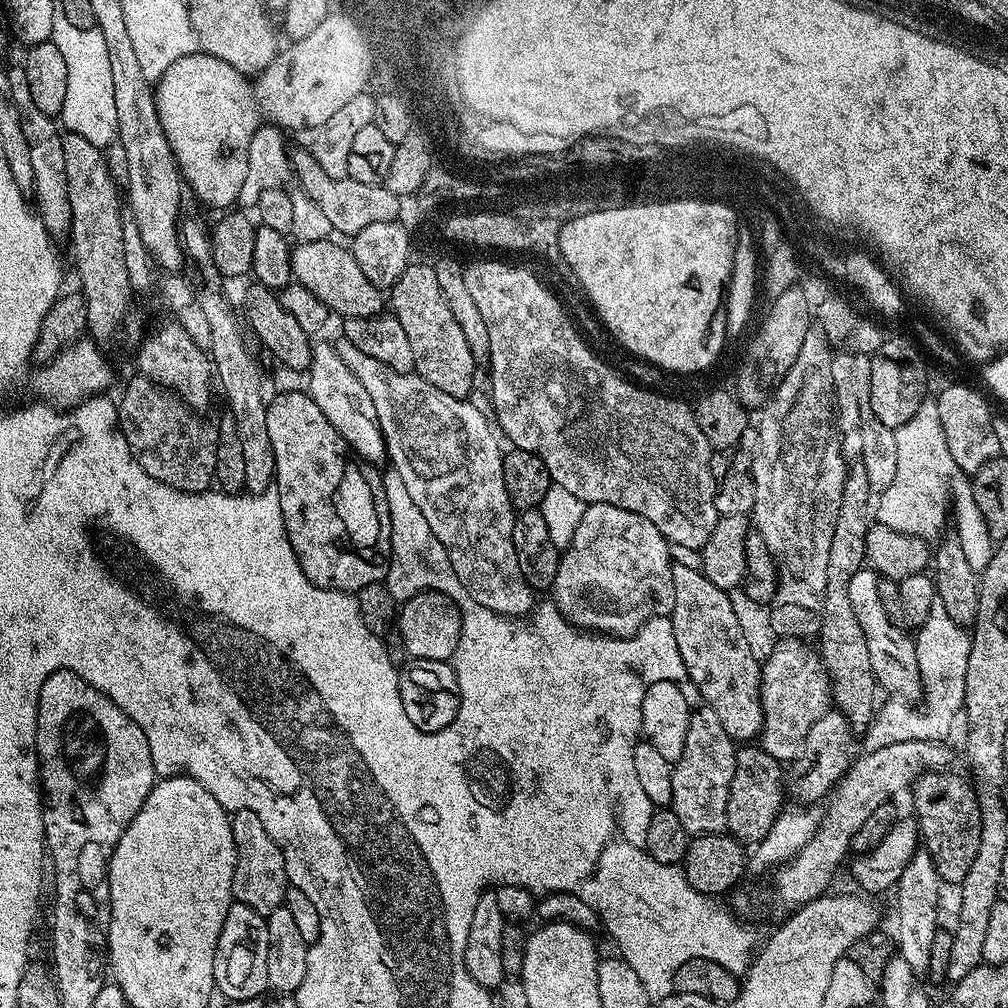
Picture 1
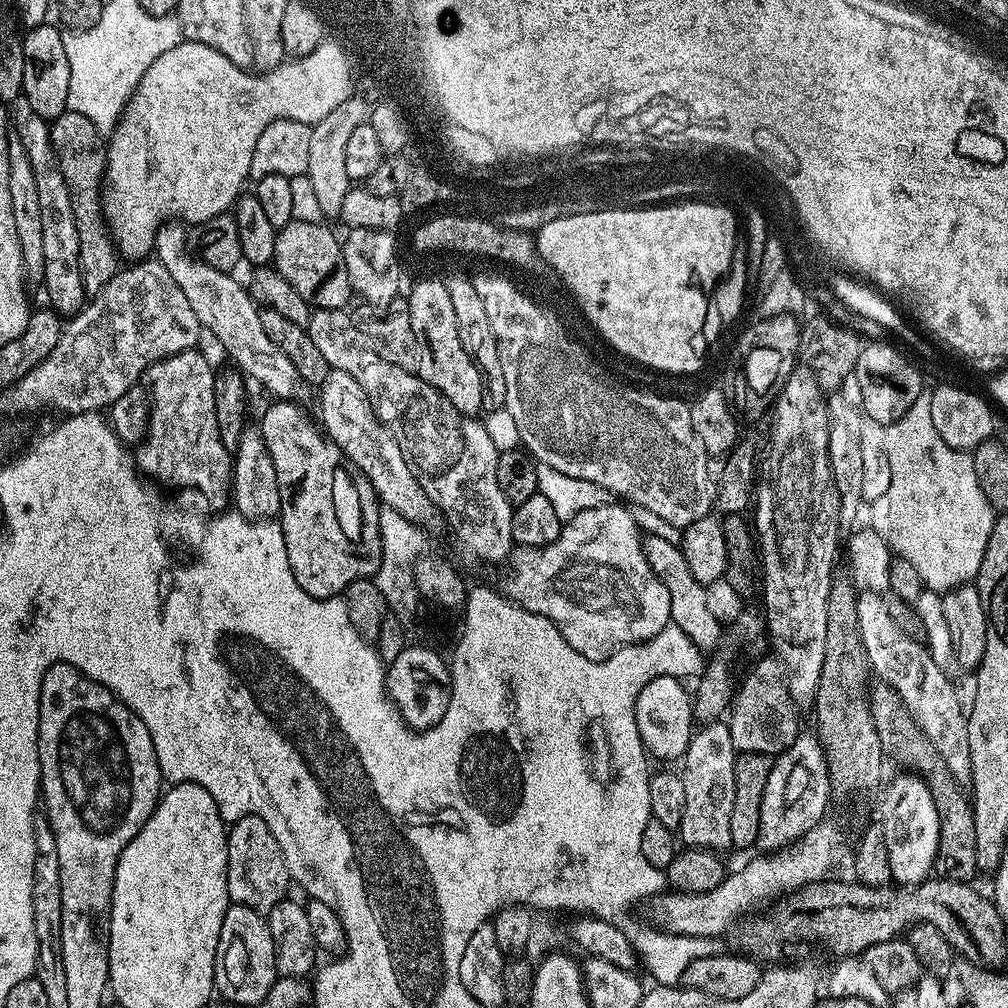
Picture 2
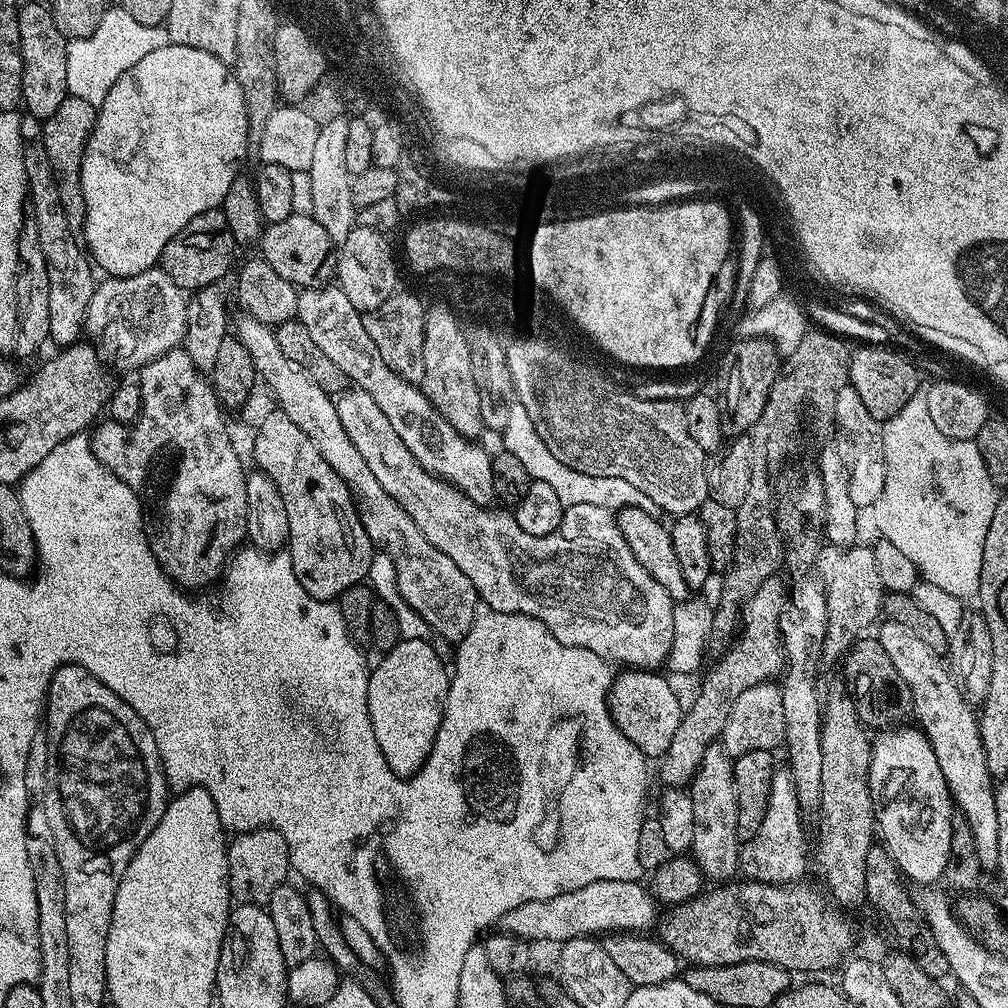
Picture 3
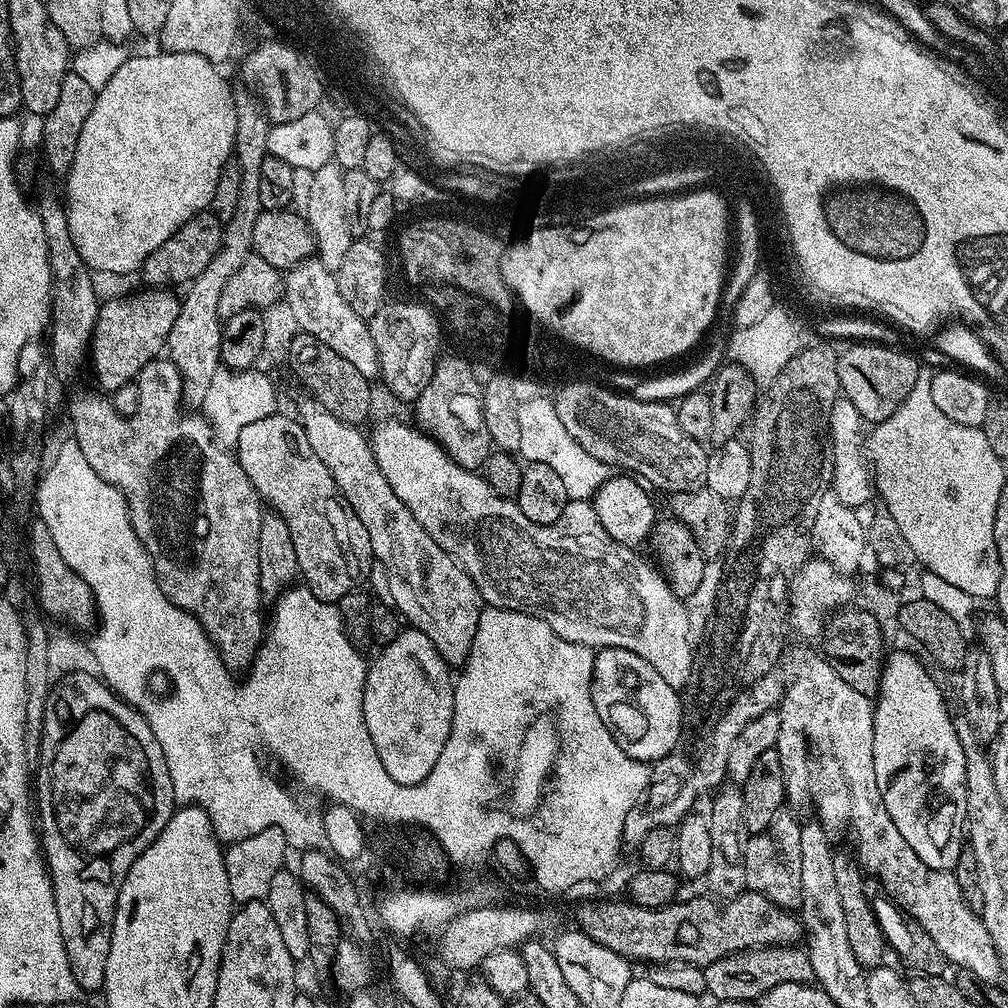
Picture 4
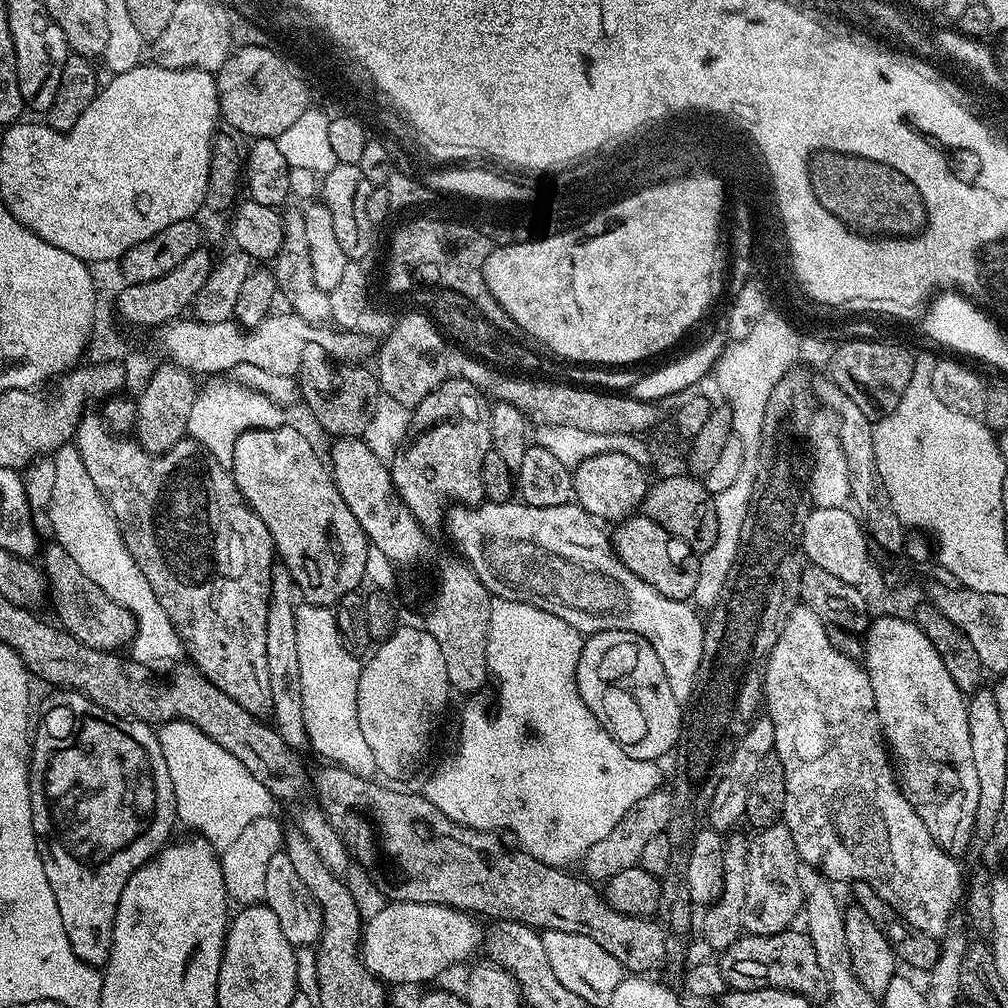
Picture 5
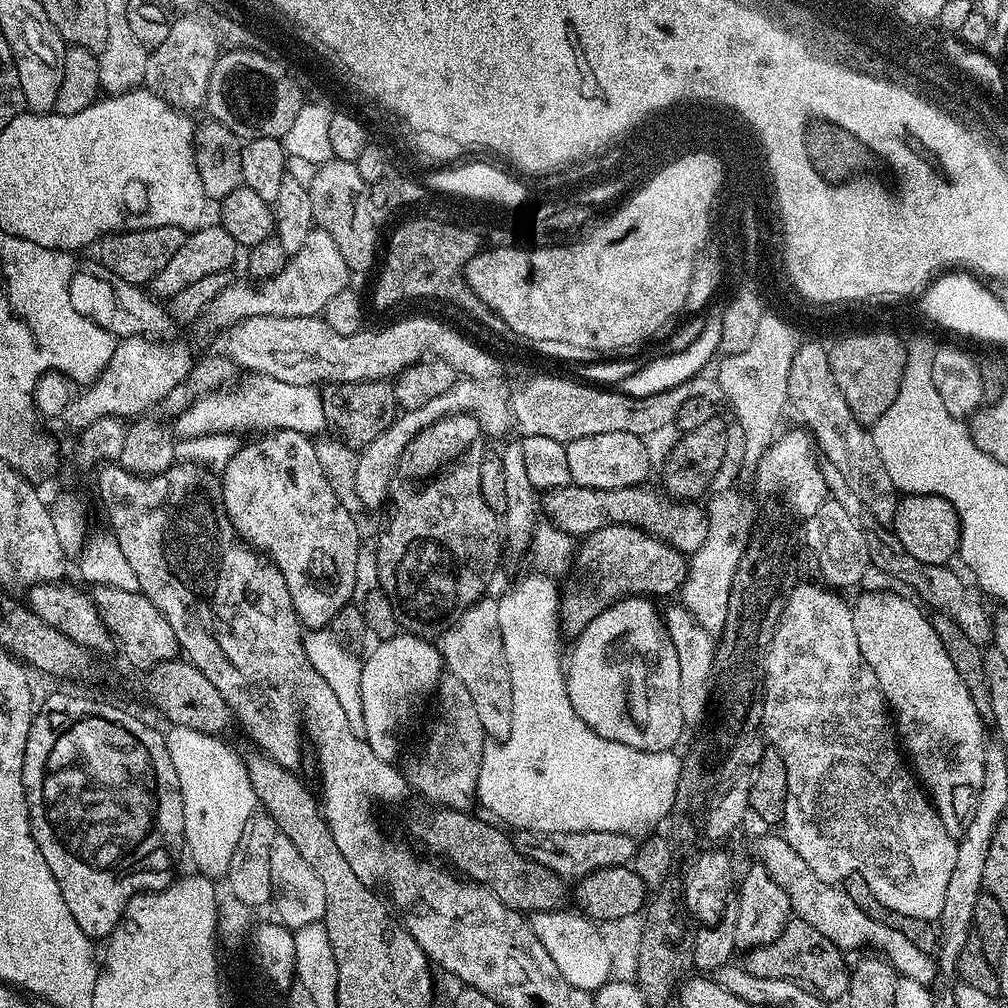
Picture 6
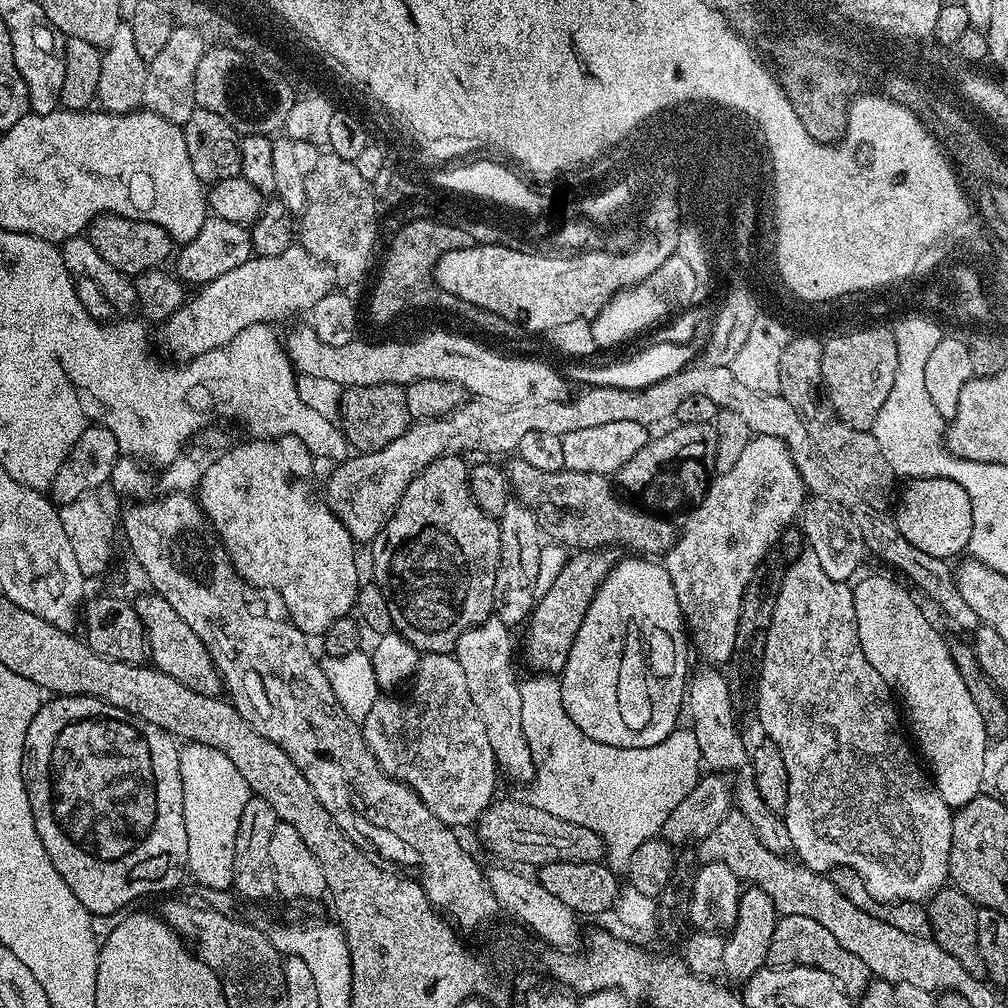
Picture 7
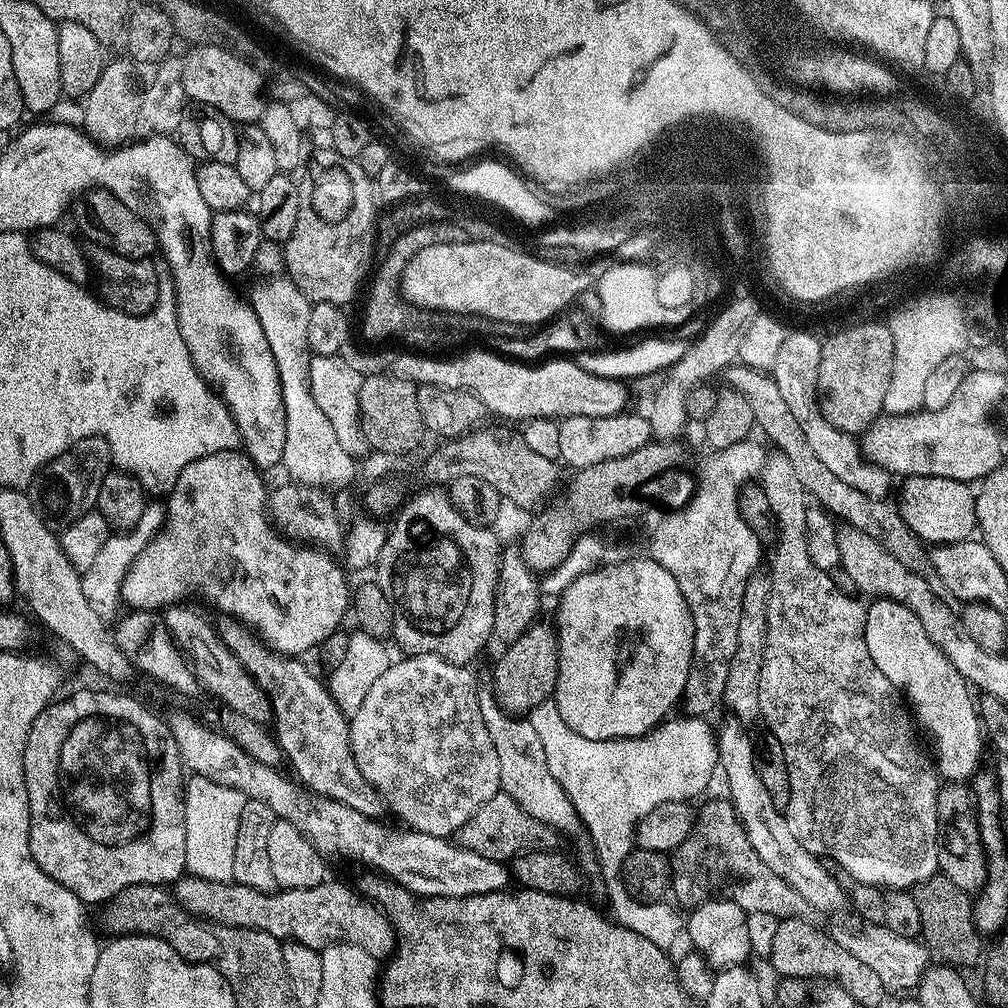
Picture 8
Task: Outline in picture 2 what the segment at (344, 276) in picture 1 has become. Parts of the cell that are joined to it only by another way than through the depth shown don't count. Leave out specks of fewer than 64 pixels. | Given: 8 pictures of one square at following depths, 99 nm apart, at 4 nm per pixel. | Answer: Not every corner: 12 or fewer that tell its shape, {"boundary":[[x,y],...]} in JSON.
{"boundary":[[327,223],[279,229],[272,264],[313,309],[354,300],[341,282],[342,244]]}

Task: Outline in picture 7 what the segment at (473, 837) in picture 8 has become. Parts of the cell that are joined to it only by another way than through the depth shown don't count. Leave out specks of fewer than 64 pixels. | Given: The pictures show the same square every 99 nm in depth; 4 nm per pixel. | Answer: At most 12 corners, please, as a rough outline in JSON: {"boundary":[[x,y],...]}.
{"boundary":[[531,802],[489,804],[474,831],[512,866],[600,862],[604,839]]}

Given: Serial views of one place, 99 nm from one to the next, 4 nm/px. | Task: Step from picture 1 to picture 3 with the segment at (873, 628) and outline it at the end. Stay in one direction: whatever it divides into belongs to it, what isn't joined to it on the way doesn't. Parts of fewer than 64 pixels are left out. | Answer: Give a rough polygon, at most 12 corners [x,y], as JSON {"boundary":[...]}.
{"boundary":[[885,619],[882,650],[912,695],[985,870],[997,785],[980,721],[941,657]]}

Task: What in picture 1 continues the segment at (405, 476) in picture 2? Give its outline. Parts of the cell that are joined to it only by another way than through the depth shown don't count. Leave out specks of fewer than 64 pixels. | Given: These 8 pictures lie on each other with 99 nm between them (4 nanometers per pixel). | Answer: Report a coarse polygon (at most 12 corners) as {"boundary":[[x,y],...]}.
{"boundary":[[313,343],[308,395],[348,447],[386,456],[362,382],[339,351]]}

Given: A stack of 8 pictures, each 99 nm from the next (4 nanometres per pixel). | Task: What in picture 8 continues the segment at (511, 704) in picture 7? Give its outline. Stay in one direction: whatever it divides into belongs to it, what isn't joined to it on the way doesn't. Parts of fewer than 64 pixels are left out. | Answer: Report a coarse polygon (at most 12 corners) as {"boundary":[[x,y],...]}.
{"boundary":[[480,692],[502,791],[561,837],[583,837],[531,719]]}

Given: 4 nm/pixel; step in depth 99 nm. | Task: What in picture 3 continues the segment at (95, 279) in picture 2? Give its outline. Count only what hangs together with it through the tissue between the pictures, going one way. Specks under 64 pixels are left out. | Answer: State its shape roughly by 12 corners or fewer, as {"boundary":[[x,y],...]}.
{"boundary":[[67,96],[43,121],[66,222],[83,229],[82,158],[98,108]]}

